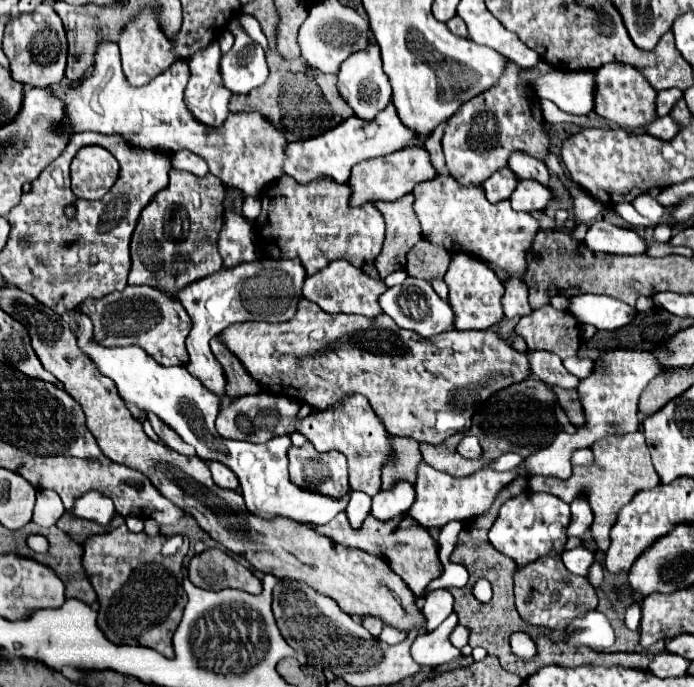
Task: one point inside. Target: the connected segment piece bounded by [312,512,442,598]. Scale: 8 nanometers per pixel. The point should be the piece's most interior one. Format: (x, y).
(408, 548)

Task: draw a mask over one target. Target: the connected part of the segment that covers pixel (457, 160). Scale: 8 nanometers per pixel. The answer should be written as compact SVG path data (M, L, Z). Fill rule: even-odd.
M508 62L508 74L504 74L504 78L492 86L492 90L472 98L472 102L466 102L448 120L442 148L446 154L446 166L456 180L482 186L486 178L508 164L508 156L514 150L532 152L544 160L548 150L548 134L544 132L540 98L536 100L528 86L520 86L516 70L520 68L514 62Z

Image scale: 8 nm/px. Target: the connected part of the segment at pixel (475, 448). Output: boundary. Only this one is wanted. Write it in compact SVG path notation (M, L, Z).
M464 436L462 442L458 444L458 452L460 452L464 458L480 458L482 448L480 448L480 444L478 444L478 438L476 438L476 436Z

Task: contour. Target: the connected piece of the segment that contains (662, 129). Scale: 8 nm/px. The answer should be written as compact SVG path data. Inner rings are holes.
M662 116L662 118L656 118L654 122L650 122L648 126L644 126L644 130L654 138L672 140L676 136L676 132L678 132L678 126L670 116Z

